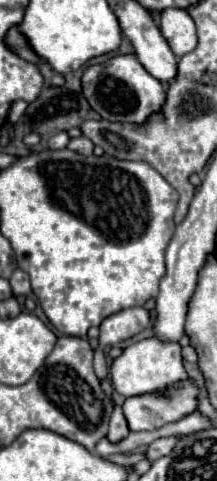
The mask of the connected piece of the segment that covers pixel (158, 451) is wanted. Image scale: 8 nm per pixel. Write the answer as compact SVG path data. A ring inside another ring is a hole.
M168 436L168 438L158 438L158 440L154 440L154 442L150 444L148 452L146 452L146 454L148 454L148 460L154 462L154 460L170 454L172 448L174 448L180 440L182 440L182 436Z

